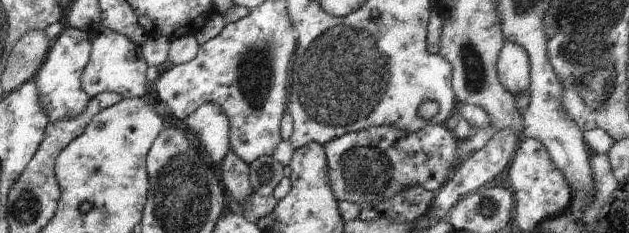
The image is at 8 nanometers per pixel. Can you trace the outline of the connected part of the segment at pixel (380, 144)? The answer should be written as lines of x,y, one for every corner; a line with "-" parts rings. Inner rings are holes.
395,125
368,127
346,133
324,145
329,185
333,197
355,204
381,203
397,193
421,185
437,193
451,176
459,141
444,125
425,125
421,131
409,133

